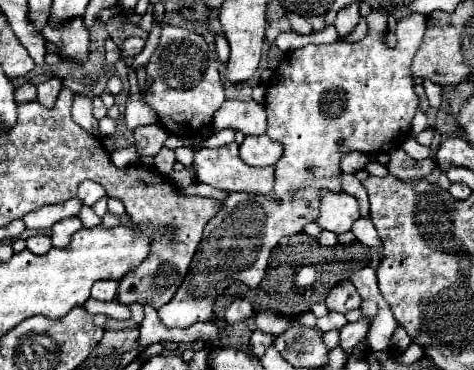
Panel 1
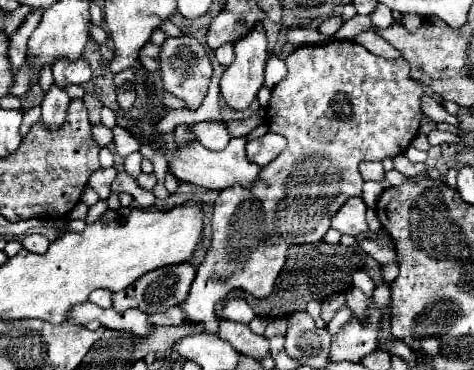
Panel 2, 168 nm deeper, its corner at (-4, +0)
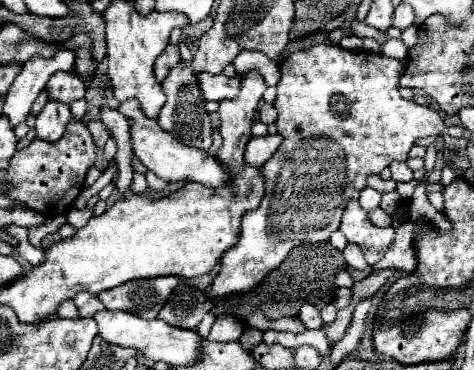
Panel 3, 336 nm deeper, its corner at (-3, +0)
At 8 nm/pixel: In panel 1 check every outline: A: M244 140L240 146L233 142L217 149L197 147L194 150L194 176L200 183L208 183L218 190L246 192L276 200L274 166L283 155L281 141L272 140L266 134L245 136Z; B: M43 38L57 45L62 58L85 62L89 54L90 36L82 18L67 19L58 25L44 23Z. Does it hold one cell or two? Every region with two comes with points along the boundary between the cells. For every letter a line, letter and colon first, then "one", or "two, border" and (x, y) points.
A: two, border (239, 146), (239, 156), (248, 164), (273, 166)
B: one

